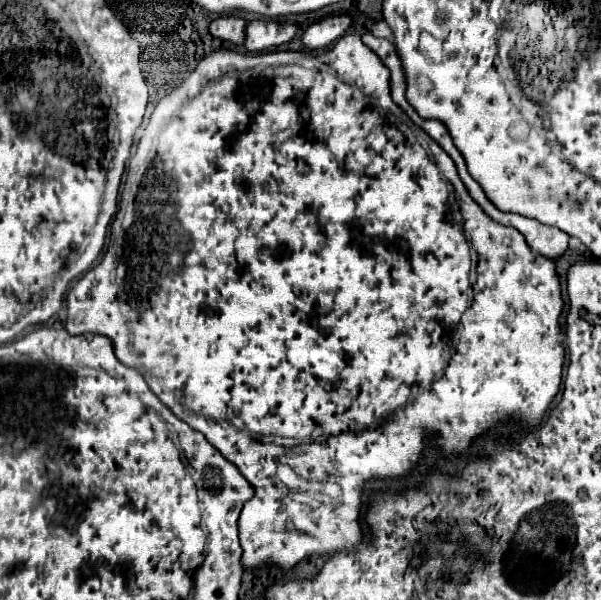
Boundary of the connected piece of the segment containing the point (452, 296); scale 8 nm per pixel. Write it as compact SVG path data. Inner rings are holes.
M356 34L342 36L322 54L274 52L256 56L234 50L208 54L190 78L164 96L154 108L140 144L130 158L126 186L110 226L108 250L102 262L74 284L66 296L66 306L66 330L70 334L92 332L108 336L114 342L116 358L122 364L140 370L150 384L150 390L180 420L188 422L194 430L200 430L252 484L254 496L244 504L238 520L240 546L244 550L242 564L248 568L272 562L286 570L312 554L332 554L356 548L362 542L358 520L360 496L368 478L400 478L410 474L432 432L438 434L438 448L448 454L468 448L474 436L492 428L506 416L516 416L526 424L540 422L558 394L562 380L562 292L554 262L528 250L528 244L518 230L500 226L484 216L484 210L480 210L480 206L472 202L468 190L464 190L452 158L448 158L448 154L424 130L416 128L404 110L392 102L388 68ZM310 62L316 62L320 68L312 68ZM126 210L130 212L128 232ZM470 246L478 254L478 280L474 284L472 302L468 302ZM284 466L290 466L310 484L320 482L324 490L298 492L288 488L280 482Z

